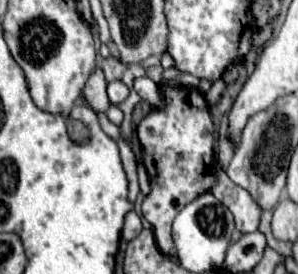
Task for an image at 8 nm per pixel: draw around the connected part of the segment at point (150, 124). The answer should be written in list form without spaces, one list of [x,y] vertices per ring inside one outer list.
[[[165,88],[165,110],[151,112],[139,126],[143,164],[151,178],[151,192],[143,200],[143,218],[153,226],[161,252],[175,256],[171,222],[181,208],[215,184],[213,174],[213,122],[205,98],[193,88]]]

